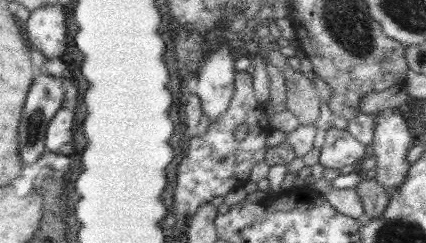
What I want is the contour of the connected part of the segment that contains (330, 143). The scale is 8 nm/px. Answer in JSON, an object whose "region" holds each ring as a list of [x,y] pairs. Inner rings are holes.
{"region":[[[339,123],[327,128],[322,145],[319,163],[324,168],[335,169],[336,171],[348,164],[359,166],[365,156],[370,154],[369,148],[353,138],[353,135]]]}

